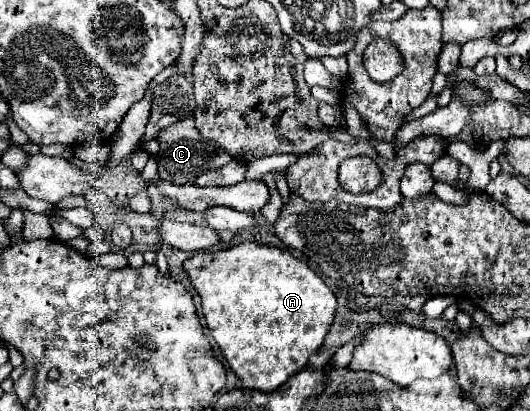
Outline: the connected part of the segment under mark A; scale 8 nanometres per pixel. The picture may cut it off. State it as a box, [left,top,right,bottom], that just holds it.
[184,241,336,391]

